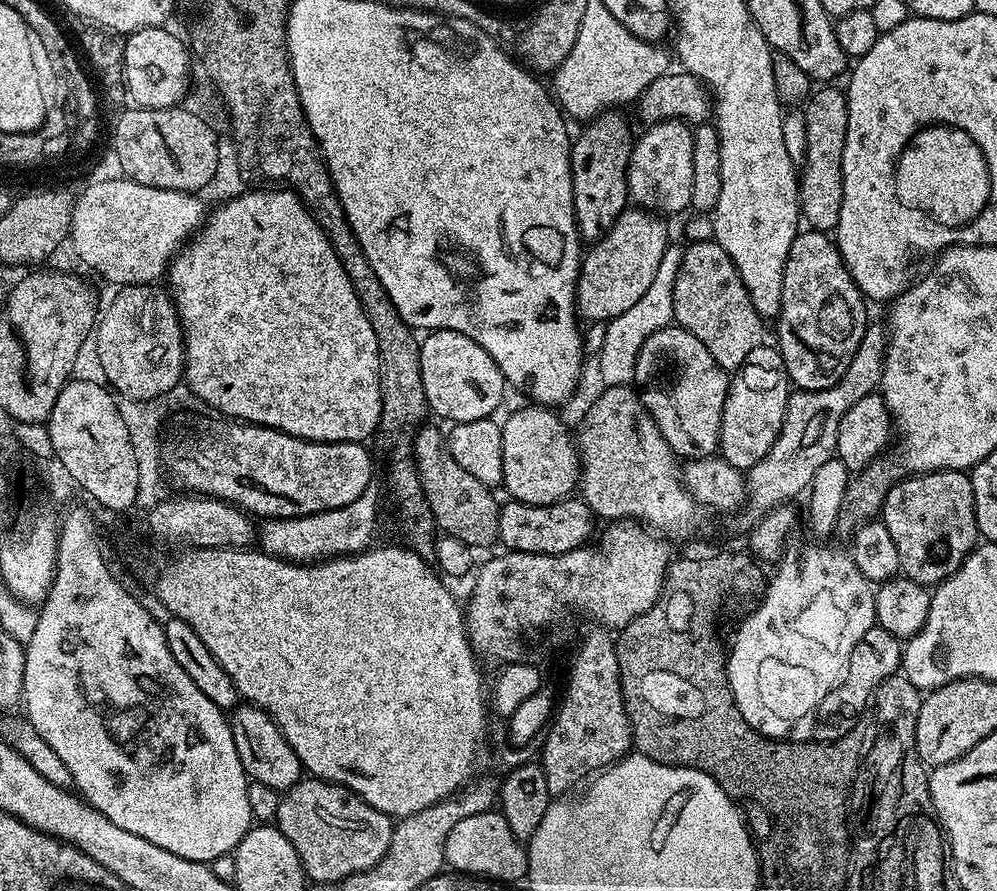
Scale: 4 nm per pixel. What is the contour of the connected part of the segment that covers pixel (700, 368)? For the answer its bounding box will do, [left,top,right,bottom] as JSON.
[634,326,729,461]

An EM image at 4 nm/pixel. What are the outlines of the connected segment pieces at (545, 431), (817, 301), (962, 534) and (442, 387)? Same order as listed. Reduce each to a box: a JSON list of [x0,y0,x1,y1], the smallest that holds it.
[[502,406,582,504],[775,232,870,390],[882,468,978,586],[420,328,506,424]]

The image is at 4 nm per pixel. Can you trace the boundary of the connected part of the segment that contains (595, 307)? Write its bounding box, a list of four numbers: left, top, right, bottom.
[576,206,670,323]

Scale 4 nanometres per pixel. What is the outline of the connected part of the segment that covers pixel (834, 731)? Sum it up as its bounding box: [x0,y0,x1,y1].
[814,626,902,741]

